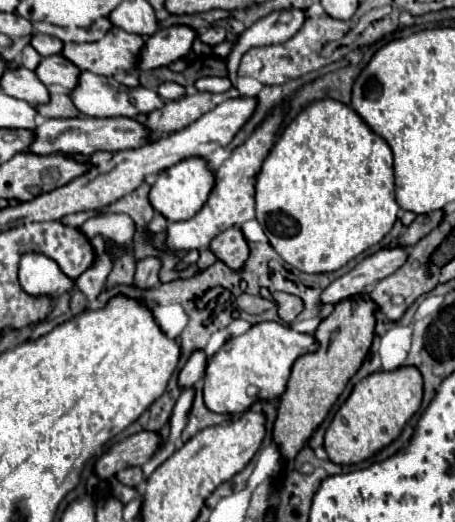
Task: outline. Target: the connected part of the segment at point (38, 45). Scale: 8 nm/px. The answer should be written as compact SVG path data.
M37 33L31 41L31 45L43 55L43 57L49 57L49 55L59 55L63 51L63 41L59 41L57 37L49 37L49 35L41 35Z

